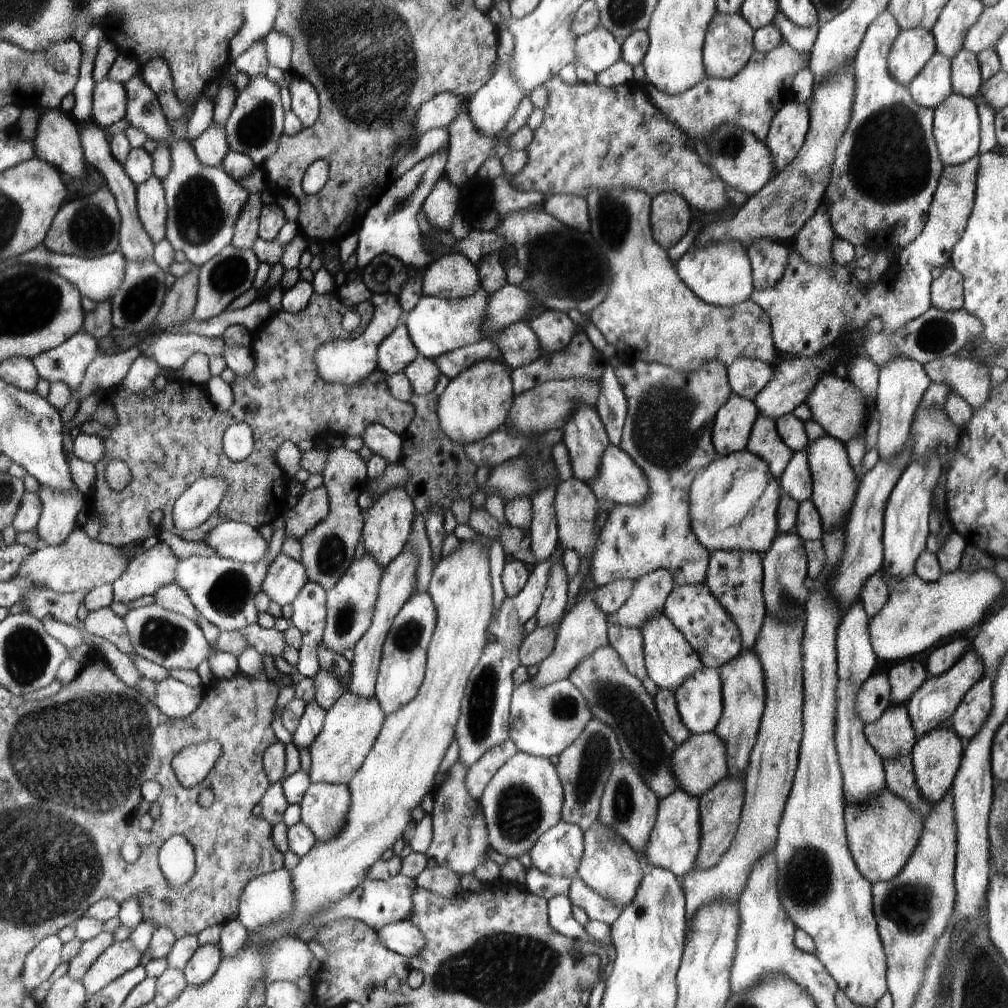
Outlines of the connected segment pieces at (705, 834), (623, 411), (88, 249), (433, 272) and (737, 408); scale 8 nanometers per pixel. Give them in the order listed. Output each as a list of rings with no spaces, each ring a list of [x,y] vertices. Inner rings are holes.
[[[723,778],[708,793],[699,798],[699,814],[702,816],[702,840],[695,860],[696,869],[712,869],[723,860],[727,850],[735,840],[735,834],[742,820],[742,810],[746,790],[736,779]]]
[[[606,366],[606,372],[601,377],[601,396],[595,409],[599,413],[611,444],[619,447],[622,428],[627,417],[627,398],[612,366]]]
[[[110,187],[100,188],[92,196],[78,198],[68,202],[55,218],[51,232],[45,245],[55,253],[86,257],[87,259],[102,258],[115,253],[121,248],[120,231],[123,228],[123,214],[118,199]]]
[[[444,253],[432,261],[422,274],[423,296],[441,299],[466,298],[477,293],[480,276],[466,255]]]
[[[733,392],[714,419],[713,438],[718,456],[744,452],[759,415],[754,401]]]

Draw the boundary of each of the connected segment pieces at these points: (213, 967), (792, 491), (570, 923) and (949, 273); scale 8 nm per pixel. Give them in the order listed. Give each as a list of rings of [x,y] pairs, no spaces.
[[[219,942],[200,945],[183,970],[187,985],[198,986],[212,978],[221,963],[222,956]]]
[[[806,450],[794,453],[778,481],[782,484],[782,494],[790,495],[800,503],[814,496],[814,479]]]
[[[556,893],[552,898],[547,899],[547,914],[553,930],[573,938],[576,942],[594,941],[594,938],[588,936],[584,927],[574,919],[571,905],[568,895]]]
[[[944,269],[942,274],[931,282],[931,303],[943,311],[957,311],[964,308],[963,275],[959,270]]]

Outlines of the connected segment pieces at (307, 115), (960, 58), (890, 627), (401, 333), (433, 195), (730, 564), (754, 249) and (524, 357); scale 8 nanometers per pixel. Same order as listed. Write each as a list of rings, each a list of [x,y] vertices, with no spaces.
[[[293,74],[288,90],[291,96],[291,111],[300,119],[304,127],[314,125],[322,110],[315,86],[303,77]]]
[[[963,48],[952,58],[952,86],[954,92],[964,97],[976,97],[983,88],[980,67],[972,51]]]
[[[882,566],[880,574],[889,586],[890,600],[867,622],[873,650],[880,660],[912,659],[922,650],[938,646],[942,638],[950,640],[950,636],[958,637],[968,628],[974,628],[984,610],[1002,592],[1002,580],[994,573],[987,570],[965,573],[958,569],[953,573],[942,573],[935,583],[924,582],[914,575],[906,581],[896,581]]]
[[[400,322],[394,332],[384,338],[378,350],[377,368],[387,375],[404,373],[418,355],[404,322]]]
[[[442,177],[421,206],[421,214],[436,231],[448,233],[456,216],[459,188]]]
[[[721,550],[712,552],[712,558],[707,570],[707,580],[703,582],[708,585],[712,594],[723,604],[725,611],[730,613],[741,634],[741,652],[747,653],[755,643],[756,637],[766,615],[765,600],[763,595],[763,556],[758,551]]]
[[[756,239],[749,244],[755,290],[772,288],[787,268],[788,249],[779,241]]]
[[[520,321],[507,326],[496,343],[502,352],[502,362],[512,370],[530,364],[545,354],[530,321]]]

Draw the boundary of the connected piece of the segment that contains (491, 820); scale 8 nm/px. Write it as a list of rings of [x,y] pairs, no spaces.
[[[518,751],[488,781],[479,802],[487,821],[490,848],[508,858],[520,858],[546,830],[561,821],[564,789],[549,758]]]

